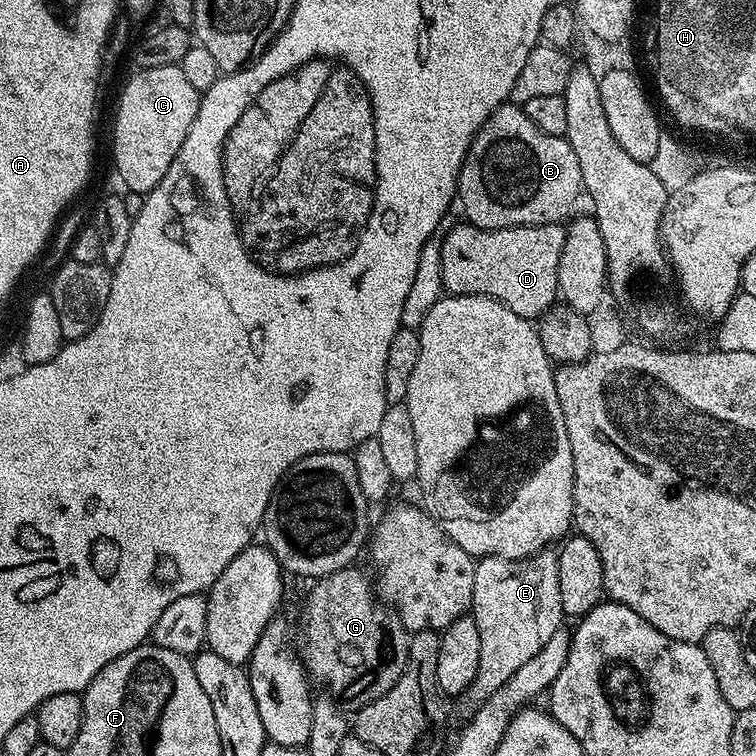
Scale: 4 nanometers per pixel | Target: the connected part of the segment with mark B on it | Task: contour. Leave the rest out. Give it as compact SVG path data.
M509 102L496 108L492 117L478 130L478 134L472 139L472 145L466 154L464 165L460 171L458 204L464 207L463 219L476 228L527 228L529 224L558 224L567 221L573 215L572 207L575 206L576 199L582 196L583 186L582 170L578 166L578 157L574 154L568 139L563 136L551 136L542 130L538 130L538 126L534 126L534 122L530 122L530 118L526 118L521 105Z

